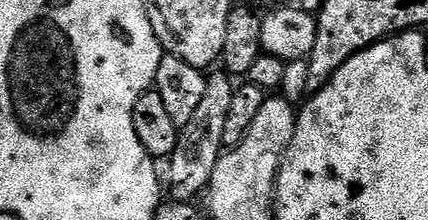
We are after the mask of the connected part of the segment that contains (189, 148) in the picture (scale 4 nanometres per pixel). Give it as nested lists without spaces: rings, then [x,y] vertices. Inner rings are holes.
[[[218,72],[219,74],[207,74],[207,83],[205,84],[205,92],[201,99],[201,105],[193,111],[193,117],[189,120],[189,124],[181,127],[179,139],[177,140],[177,148],[173,148],[169,159],[167,174],[165,170],[165,178],[171,181],[170,197],[177,202],[191,202],[199,193],[206,191],[211,185],[211,177],[213,176],[213,168],[217,168],[217,160],[219,155],[223,153],[225,147],[225,120],[229,116],[229,108],[233,105],[233,92],[236,83],[233,81],[232,75],[226,72]]]

